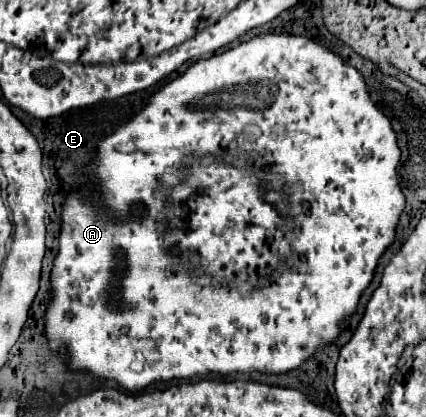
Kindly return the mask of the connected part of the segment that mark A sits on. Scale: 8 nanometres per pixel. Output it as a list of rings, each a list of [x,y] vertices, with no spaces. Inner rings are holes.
[[[288,34],[256,36],[250,42],[242,42],[240,46],[236,46],[232,50],[226,50],[224,54],[218,54],[218,56],[212,56],[208,60],[196,62],[180,78],[172,80],[160,92],[156,92],[150,98],[150,102],[138,114],[132,116],[132,120],[128,120],[124,126],[120,126],[116,132],[112,132],[110,136],[106,136],[98,144],[98,156],[92,162],[92,170],[100,178],[100,190],[104,194],[106,208],[110,210],[110,214],[104,214],[104,212],[96,210],[94,206],[80,202],[78,196],[70,196],[68,202],[64,204],[60,248],[58,248],[56,262],[54,262],[54,268],[52,268],[54,294],[52,294],[52,302],[48,304],[48,310],[46,310],[46,334],[48,334],[48,340],[50,340],[50,348],[54,352],[64,352],[66,350],[72,370],[88,370],[94,376],[116,380],[118,384],[122,384],[124,388],[128,388],[132,392],[142,390],[150,382],[202,378],[207,376],[208,372],[230,374],[230,372],[260,370],[260,372],[280,374],[280,372],[288,372],[288,370],[298,368],[320,346],[332,342],[338,336],[338,332],[340,332],[338,324],[356,310],[358,298],[360,298],[362,290],[370,284],[370,280],[374,276],[374,268],[376,268],[382,252],[394,240],[394,230],[396,230],[398,218],[404,210],[404,194],[400,192],[400,184],[398,184],[398,176],[396,176],[398,160],[400,160],[400,148],[396,144],[396,134],[390,126],[390,120],[370,100],[364,78],[360,76],[360,72],[352,66],[346,66],[340,56],[332,54],[330,50],[322,48],[320,44],[316,44],[316,42],[312,42],[304,36],[288,36]],[[212,92],[222,92],[222,108],[202,108],[202,102],[206,98],[210,98]],[[242,154],[244,156],[250,156],[250,154],[262,156],[262,160],[266,162],[264,170],[274,172],[282,178],[282,194],[286,198],[288,214],[296,214],[296,218],[312,218],[312,222],[308,224],[308,238],[312,238],[312,242],[310,242],[310,246],[306,246],[306,250],[300,250],[300,258],[296,258],[294,252],[292,252],[292,242],[296,238],[294,220],[280,214],[282,212],[280,208],[284,208],[284,202],[280,202],[280,192],[264,190],[262,180],[258,180],[252,172],[242,170],[242,168],[234,168],[234,166],[230,166],[222,160],[222,158],[226,158],[234,164],[240,164]],[[196,158],[198,160],[208,158],[208,160],[196,164],[194,174],[188,176],[186,182],[174,186],[172,192],[170,192],[172,216],[168,220],[168,226],[170,228],[184,228],[184,230],[174,230],[168,236],[168,246],[178,248],[182,252],[190,250],[190,254],[188,254],[190,266],[198,274],[200,272],[212,274],[212,278],[240,278],[240,284],[244,284],[244,282],[250,282],[248,276],[252,276],[252,282],[254,282],[254,274],[262,272],[266,278],[258,278],[256,280],[258,284],[250,286],[246,292],[242,292],[236,284],[216,284],[216,282],[202,284],[202,282],[198,282],[198,278],[194,274],[190,274],[190,270],[186,270],[184,262],[176,254],[172,254],[172,250],[164,242],[164,232],[162,232],[162,226],[158,224],[160,222],[158,220],[164,220],[169,216],[170,209],[167,196],[170,185],[158,187],[156,182],[166,173],[173,175],[177,180],[176,182],[180,182],[185,177],[186,170],[190,170],[190,162],[194,162]],[[138,202],[142,202],[146,206],[146,214],[142,214],[142,216],[138,214],[136,208],[132,208]],[[118,264],[126,264],[126,272],[124,272],[126,276],[122,276],[120,280],[114,278],[114,268]],[[112,286],[116,286],[118,294],[120,294],[120,306],[118,308],[108,308],[108,292],[112,290]],[[132,340],[150,340],[150,342],[154,342],[154,348],[156,348],[160,360],[156,364],[150,364],[144,358],[144,354],[138,352],[132,346]]]

